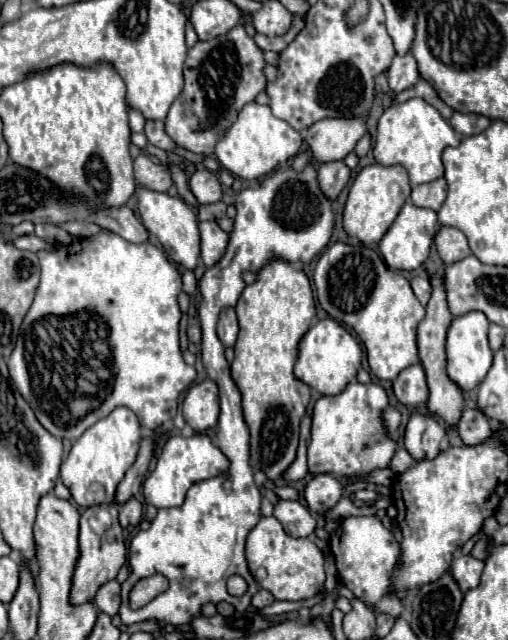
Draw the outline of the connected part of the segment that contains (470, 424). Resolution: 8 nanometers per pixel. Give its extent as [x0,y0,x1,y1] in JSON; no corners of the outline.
[458,409,492,445]

